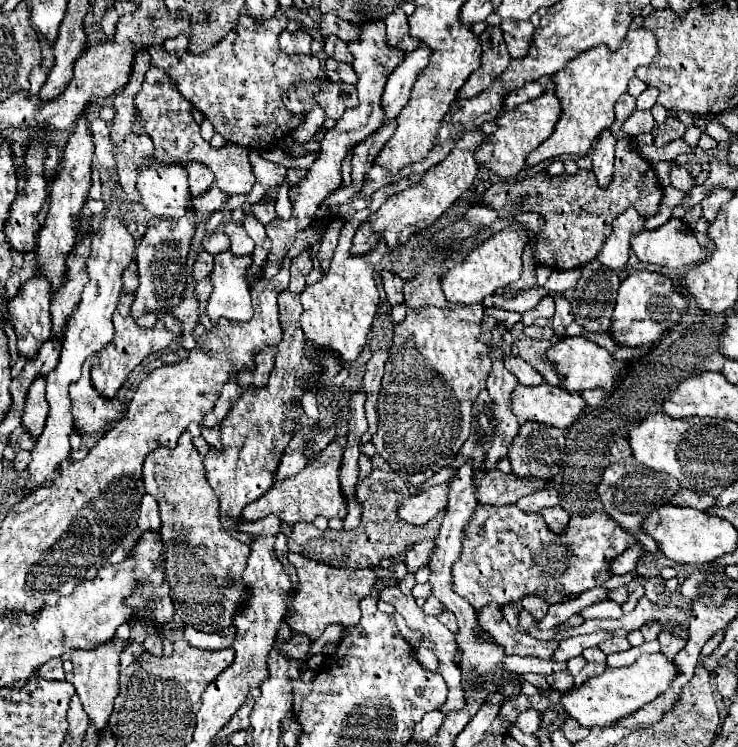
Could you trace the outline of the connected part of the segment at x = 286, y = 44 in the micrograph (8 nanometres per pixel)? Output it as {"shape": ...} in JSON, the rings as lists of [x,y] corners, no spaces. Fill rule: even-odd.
{"shape":[[[305,28],[297,32],[283,30],[279,36],[279,42],[285,54],[311,54],[311,36],[307,34]]]}

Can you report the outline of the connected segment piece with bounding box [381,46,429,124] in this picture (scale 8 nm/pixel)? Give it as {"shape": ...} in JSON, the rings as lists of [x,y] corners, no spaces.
{"shape":[[[421,46],[415,52],[407,54],[405,60],[393,70],[393,74],[389,76],[389,80],[385,84],[385,92],[381,98],[383,100],[383,112],[385,112],[383,124],[397,118],[399,112],[407,106],[411,86],[415,84],[419,70],[423,70],[423,66],[427,66],[427,60],[429,60],[429,48]]]}

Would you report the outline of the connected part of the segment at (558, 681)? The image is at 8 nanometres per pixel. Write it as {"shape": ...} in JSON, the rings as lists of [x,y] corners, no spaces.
{"shape":[[[561,670],[547,676],[547,682],[553,690],[559,690],[559,692],[569,692],[569,688],[573,688],[573,676],[569,674],[569,670]]]}

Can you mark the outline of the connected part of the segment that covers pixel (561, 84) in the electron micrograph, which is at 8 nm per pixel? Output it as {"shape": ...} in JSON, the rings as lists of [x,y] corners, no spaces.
{"shape":[[[637,28],[627,32],[627,38],[623,38],[619,50],[611,52],[607,50],[607,46],[597,46],[579,54],[579,58],[571,60],[567,68],[559,70],[553,76],[553,84],[555,96],[561,102],[561,118],[555,124],[555,132],[527,156],[527,168],[563,154],[585,156],[591,150],[593,142],[599,138],[599,134],[613,124],[613,106],[617,98],[627,92],[627,84],[635,76],[635,68],[641,64],[651,64],[655,56],[655,36],[649,34],[649,30]]]}

